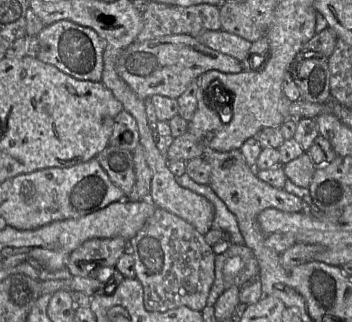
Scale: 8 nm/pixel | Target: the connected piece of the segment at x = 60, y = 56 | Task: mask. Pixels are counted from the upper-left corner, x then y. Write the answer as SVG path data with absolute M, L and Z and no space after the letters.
M61 20L45 26L37 38L39 40L38 60L51 64L76 79L101 82L104 68L104 43L93 29Z

